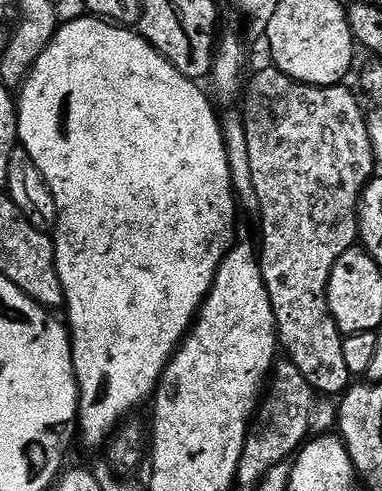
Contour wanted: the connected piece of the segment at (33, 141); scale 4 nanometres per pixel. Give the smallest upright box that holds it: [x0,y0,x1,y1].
[16,17,236,447]

